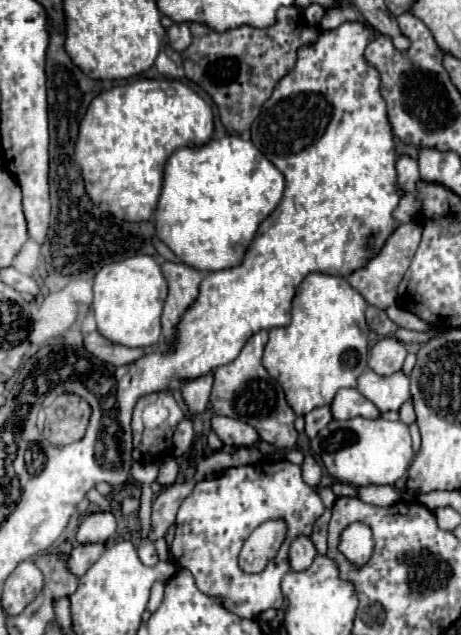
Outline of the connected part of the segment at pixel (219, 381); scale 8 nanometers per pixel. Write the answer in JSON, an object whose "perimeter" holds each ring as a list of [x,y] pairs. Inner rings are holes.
{"perimeter":[[[262,330],[254,334],[238,354],[238,358],[226,366],[220,366],[214,370],[214,386],[210,394],[210,404],[214,414],[230,416],[234,420],[246,422],[254,426],[260,434],[260,438],[268,444],[276,444],[278,448],[292,448],[296,444],[298,432],[294,430],[294,410],[288,406],[284,398],[282,386],[266,372],[262,366],[262,350],[268,342],[268,332]]]}

